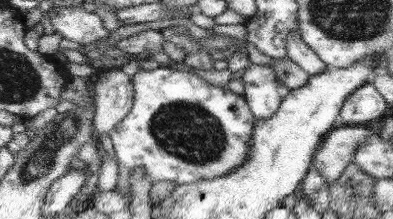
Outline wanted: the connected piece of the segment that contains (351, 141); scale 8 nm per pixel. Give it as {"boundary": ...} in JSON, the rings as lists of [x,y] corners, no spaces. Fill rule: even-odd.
{"boundary":[[[339,124],[323,141],[314,160],[314,168],[326,178],[326,187],[339,180],[346,168],[354,163],[358,149],[377,130],[361,125]]]}

